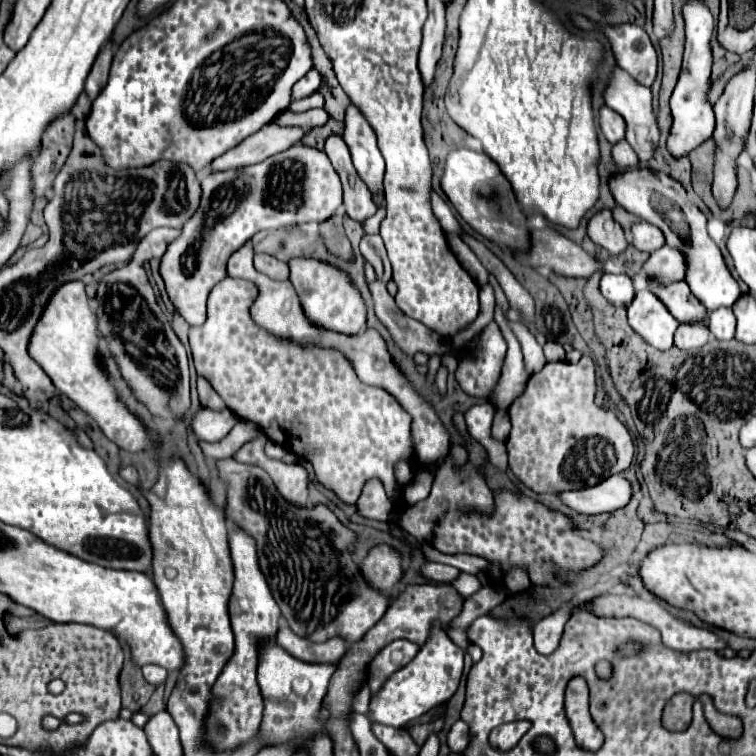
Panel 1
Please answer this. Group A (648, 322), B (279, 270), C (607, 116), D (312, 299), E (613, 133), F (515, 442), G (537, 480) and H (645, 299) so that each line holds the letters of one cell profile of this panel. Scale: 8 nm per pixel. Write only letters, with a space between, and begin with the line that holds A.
A H
B
C E
D
F G

